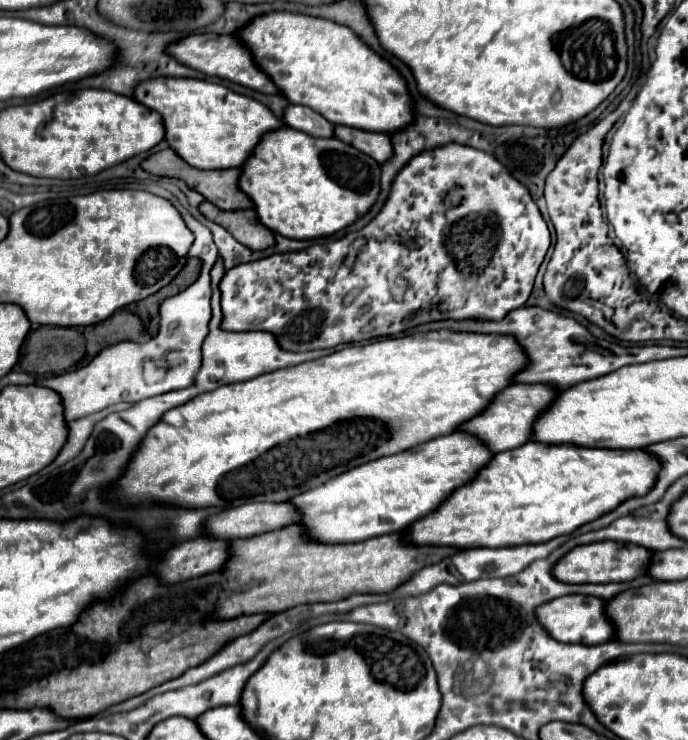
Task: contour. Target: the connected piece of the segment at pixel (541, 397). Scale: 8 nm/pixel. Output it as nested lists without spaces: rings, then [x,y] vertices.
[[[511,384],[507,386],[507,390],[499,392],[499,398],[495,398],[495,402],[491,402],[491,406],[487,406],[487,410],[479,414],[479,418],[471,418],[471,422],[467,422],[467,426],[459,426],[459,430],[467,430],[467,434],[479,434],[479,438],[483,438],[483,442],[487,442],[487,446],[491,446],[495,454],[503,450],[513,450],[529,442],[535,418],[555,400],[555,396],[557,390],[551,386]]]

